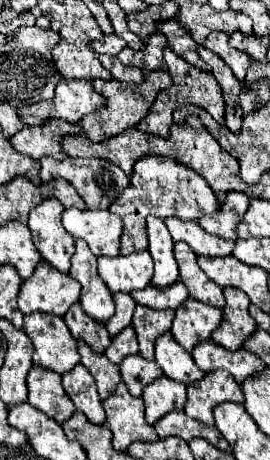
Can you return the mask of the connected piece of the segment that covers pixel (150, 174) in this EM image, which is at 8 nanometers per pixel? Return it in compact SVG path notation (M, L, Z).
M147 155L139 159L133 167L131 173L131 185L125 189L115 203L111 203L109 211L119 215L123 219L123 235L121 235L121 253L131 255L135 251L147 249L147 233L145 233L145 217L155 215L155 217L179 217L179 219L189 219L195 221L205 213L213 213L219 209L219 201L207 181L191 171L189 167L181 165L181 161L175 161L171 157L161 157L161 155Z

